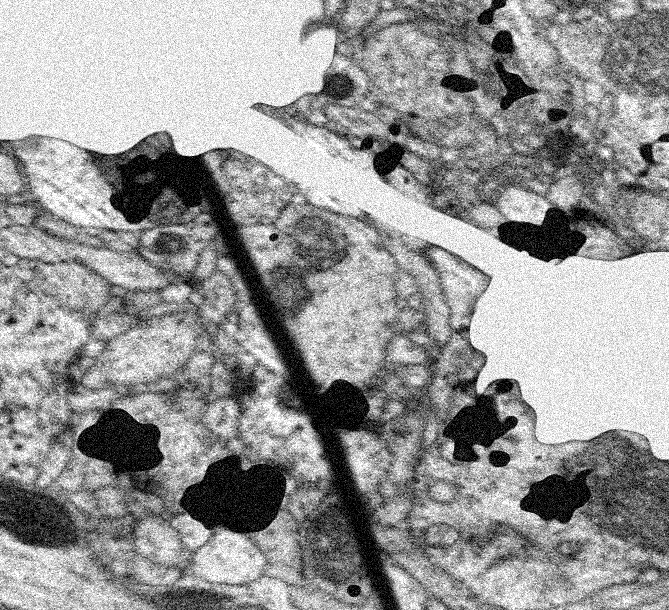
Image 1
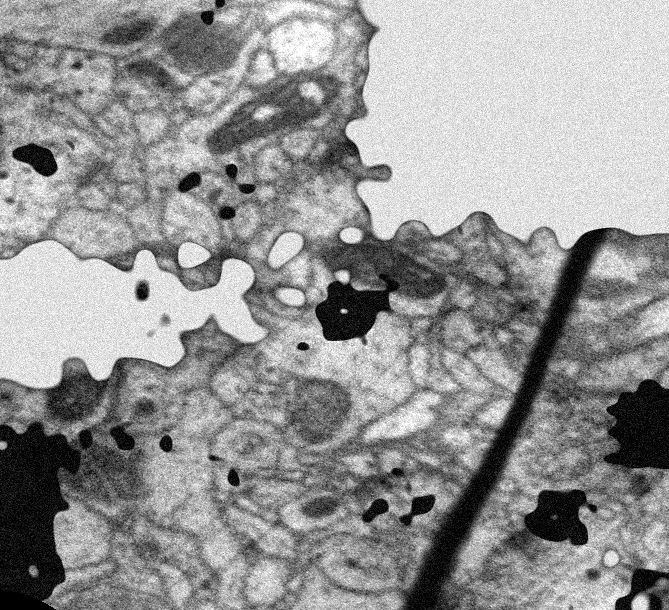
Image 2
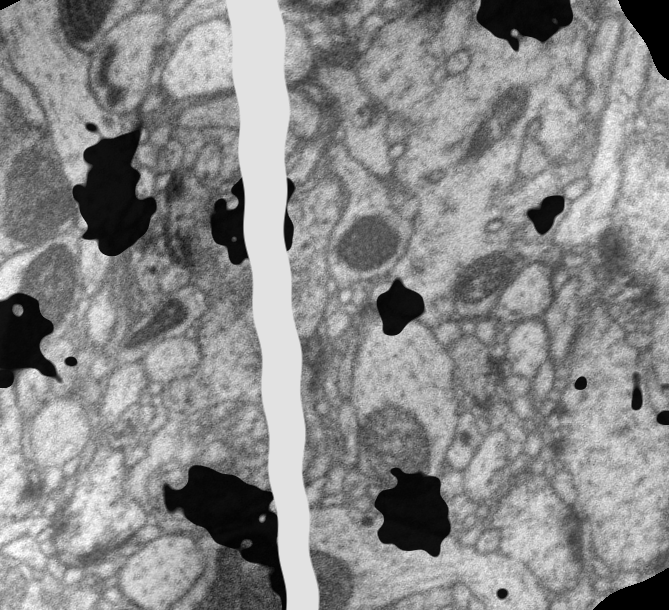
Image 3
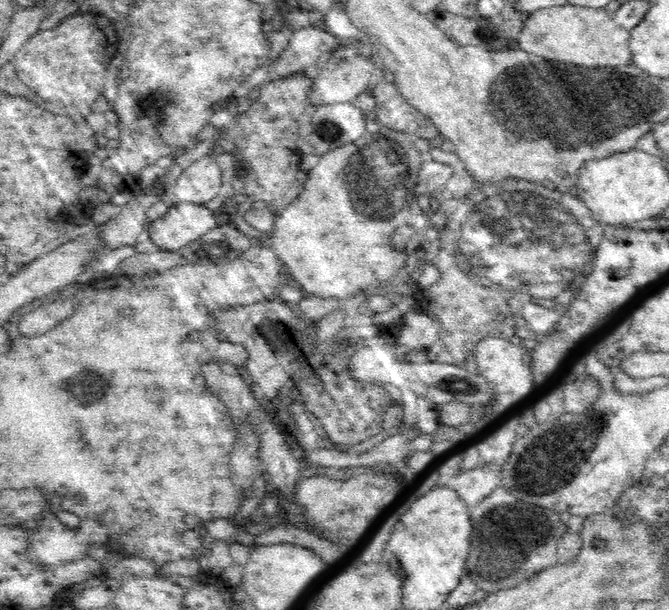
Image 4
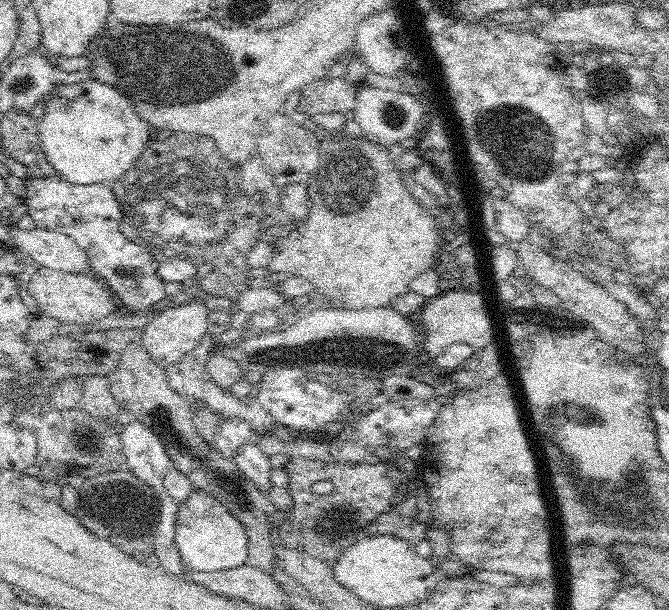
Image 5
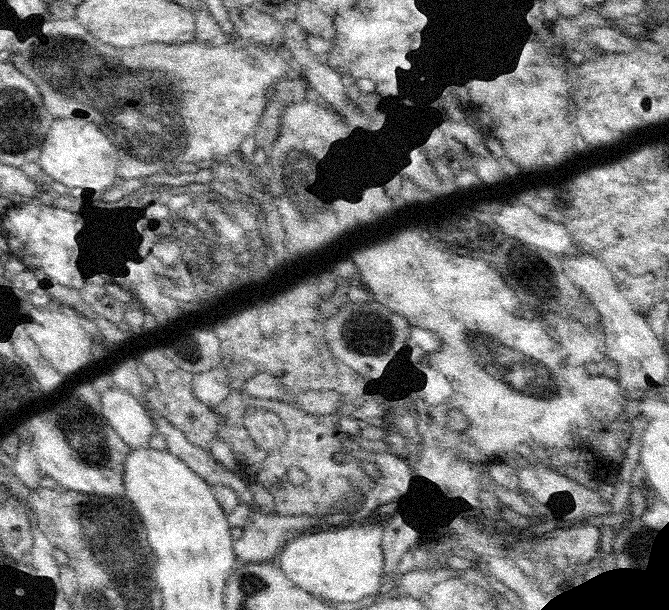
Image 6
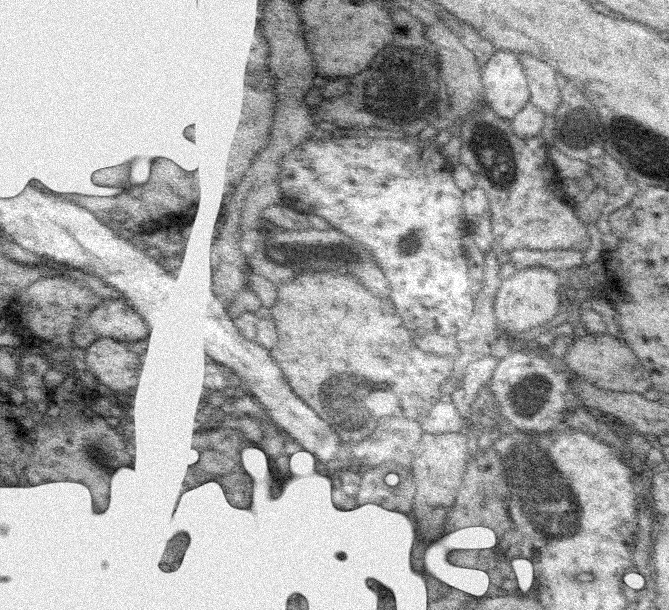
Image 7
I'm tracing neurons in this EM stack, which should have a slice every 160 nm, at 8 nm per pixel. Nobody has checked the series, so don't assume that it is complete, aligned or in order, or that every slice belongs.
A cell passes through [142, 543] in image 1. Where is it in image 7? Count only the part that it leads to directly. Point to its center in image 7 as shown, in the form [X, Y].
[544, 92]

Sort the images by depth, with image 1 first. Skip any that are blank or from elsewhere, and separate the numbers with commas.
1, 7, 2, 5, 4, 3, 6

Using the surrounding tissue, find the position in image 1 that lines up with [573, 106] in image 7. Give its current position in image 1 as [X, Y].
[131, 553]

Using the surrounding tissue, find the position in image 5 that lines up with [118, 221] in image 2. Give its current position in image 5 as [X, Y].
[100, 311]

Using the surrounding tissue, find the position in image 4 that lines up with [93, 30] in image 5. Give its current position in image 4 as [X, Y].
[635, 82]

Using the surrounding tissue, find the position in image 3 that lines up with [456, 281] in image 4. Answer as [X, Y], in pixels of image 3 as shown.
[245, 397]

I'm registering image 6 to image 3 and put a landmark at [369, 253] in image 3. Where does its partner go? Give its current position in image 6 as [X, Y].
[369, 311]

